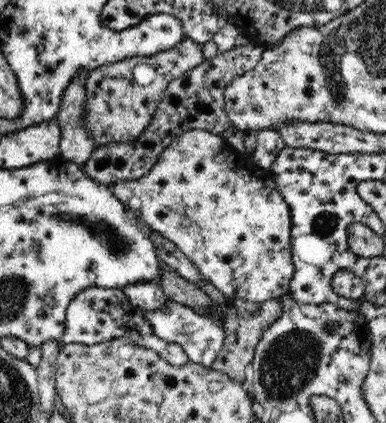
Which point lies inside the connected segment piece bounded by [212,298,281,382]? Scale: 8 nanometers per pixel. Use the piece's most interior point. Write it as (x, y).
(245, 321)

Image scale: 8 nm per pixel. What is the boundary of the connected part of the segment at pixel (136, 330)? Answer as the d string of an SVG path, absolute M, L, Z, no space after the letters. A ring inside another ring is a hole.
M92 286L77 294L66 310L65 330L61 343L65 344L102 344L114 338L128 339L132 344L154 351L162 360L180 368L190 361L184 349L168 343L156 336L152 324L146 319L146 311L133 305L120 288L100 288Z

